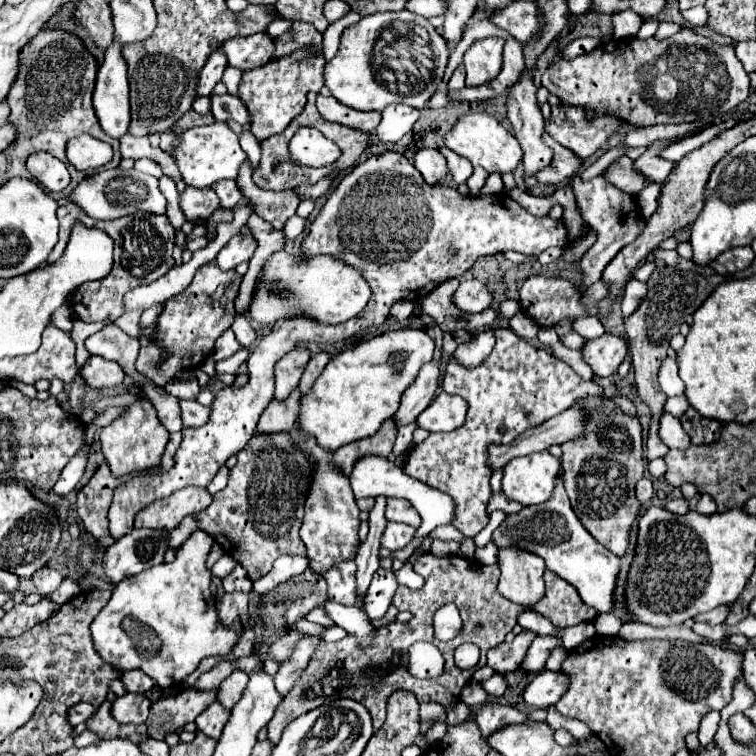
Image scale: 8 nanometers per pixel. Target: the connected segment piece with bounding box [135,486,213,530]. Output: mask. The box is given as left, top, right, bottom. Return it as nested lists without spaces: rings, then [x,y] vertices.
[[[187,486],[183,490],[173,492],[167,500],[157,500],[145,510],[141,510],[141,514],[137,514],[135,518],[135,528],[145,526],[173,530],[181,522],[181,518],[205,510],[211,500],[213,498],[205,488]]]

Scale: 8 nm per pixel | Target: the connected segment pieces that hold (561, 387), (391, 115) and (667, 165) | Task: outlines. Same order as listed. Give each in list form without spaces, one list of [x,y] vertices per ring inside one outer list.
[[[495,328],[495,338],[497,344],[493,348],[493,352],[489,354],[489,358],[477,366],[477,368],[463,368],[461,364],[455,362],[455,358],[451,358],[447,362],[445,368],[445,376],[443,376],[443,390],[445,392],[455,392],[459,394],[463,400],[467,400],[469,404],[469,412],[467,412],[467,422],[465,426],[449,432],[449,434],[429,434],[427,440],[423,440],[421,444],[413,446],[407,454],[407,464],[403,468],[405,474],[421,480],[423,484],[437,488],[445,494],[449,494],[455,502],[455,518],[453,518],[453,526],[463,534],[473,538],[479,530],[483,530],[489,522],[487,516],[487,502],[491,498],[491,468],[489,468],[489,452],[487,448],[491,444],[509,444],[513,442],[521,432],[525,432],[527,428],[535,428],[541,426],[543,422],[547,422],[549,418],[557,416],[559,412],[575,406],[579,400],[587,398],[587,396],[603,396],[603,388],[595,382],[585,382],[571,366],[567,366],[563,360],[557,360],[555,356],[551,356],[545,350],[537,350],[531,344],[527,344],[523,338],[519,338],[517,334],[513,334],[513,330],[509,328]]]
[[[389,104],[381,112],[381,122],[373,130],[373,134],[385,144],[397,142],[407,132],[411,132],[411,128],[417,122],[417,118],[419,118],[419,110],[417,108],[411,108],[407,104]]]
[[[659,140],[659,142],[653,142],[643,156],[639,156],[635,162],[633,162],[633,170],[637,174],[643,174],[643,178],[647,178],[649,182],[663,182],[671,170],[675,168],[675,162],[669,162],[669,160],[661,160],[659,158],[659,152],[671,144],[671,142],[677,142],[677,140]]]

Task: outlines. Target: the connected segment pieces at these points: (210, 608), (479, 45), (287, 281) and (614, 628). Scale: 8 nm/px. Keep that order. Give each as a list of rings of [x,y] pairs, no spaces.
[[[197,530],[177,552],[175,562],[171,564],[159,564],[149,570],[143,570],[141,574],[127,576],[113,588],[113,596],[107,602],[107,606],[97,614],[97,618],[91,624],[91,636],[97,654],[103,662],[113,666],[119,672],[139,668],[147,676],[155,680],[161,688],[171,688],[183,682],[185,676],[197,670],[199,662],[209,656],[227,656],[233,652],[233,648],[239,642],[239,636],[235,630],[227,628],[217,614],[215,600],[209,592],[211,584],[211,572],[205,566],[207,554],[211,550],[213,538],[207,532]]]
[[[483,38],[475,40],[463,56],[463,64],[467,70],[467,86],[481,86],[493,80],[503,62],[503,38]]]
[[[285,250],[273,252],[265,260],[261,278],[255,282],[255,290],[249,304],[249,314],[255,322],[271,326],[277,320],[285,318],[313,318],[319,324],[343,324],[355,318],[369,302],[371,288],[363,278],[361,270],[349,266],[343,260],[331,256],[313,256],[301,258]]]
[[[613,613],[599,614],[594,621],[598,636],[617,636],[623,621]]]

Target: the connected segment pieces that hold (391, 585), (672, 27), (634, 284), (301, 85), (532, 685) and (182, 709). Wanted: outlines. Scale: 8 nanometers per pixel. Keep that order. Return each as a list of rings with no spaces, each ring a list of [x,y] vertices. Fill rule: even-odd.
[[[379,568],[373,574],[371,586],[364,598],[364,610],[369,618],[381,618],[387,612],[395,590],[397,590],[397,580],[395,580],[393,572]]]
[[[659,22],[659,28],[655,32],[655,40],[663,40],[663,38],[669,38],[673,36],[675,32],[679,32],[683,26],[681,24],[675,24],[675,22]]]
[[[631,278],[625,286],[625,294],[621,298],[621,310],[623,310],[623,316],[627,318],[629,314],[633,314],[633,310],[637,310],[641,298],[645,296],[645,284]]]
[[[299,50],[291,56],[269,62],[263,68],[243,72],[237,96],[245,102],[251,116],[251,134],[261,142],[269,136],[283,132],[289,122],[301,114],[307,102],[307,92],[319,92],[323,86],[323,66],[313,66],[317,56],[307,56],[307,50]]]
[[[543,670],[529,682],[523,692],[523,700],[533,708],[547,708],[565,694],[565,686],[567,678],[561,672],[549,674],[549,670]]]
[[[185,690],[181,694],[155,702],[145,722],[149,738],[163,740],[169,732],[181,730],[187,722],[193,722],[213,700],[215,690],[205,694],[193,694],[193,690]]]

